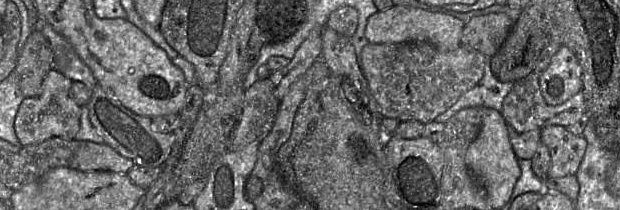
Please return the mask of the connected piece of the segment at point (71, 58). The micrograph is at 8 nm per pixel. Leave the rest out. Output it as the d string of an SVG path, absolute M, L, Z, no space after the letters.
M48 23L41 32L52 47L54 68L72 81L82 82L89 90L93 90L97 81L90 68L75 53L71 44Z

